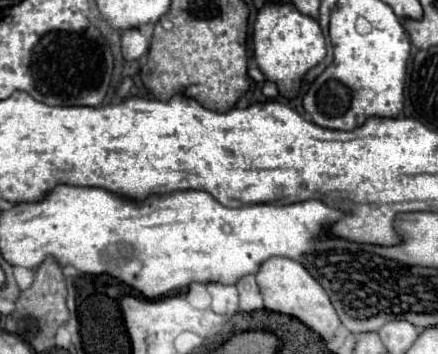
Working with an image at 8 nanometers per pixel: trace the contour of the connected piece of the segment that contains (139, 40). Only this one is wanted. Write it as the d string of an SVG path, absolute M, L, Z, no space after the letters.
M137 29L123 31L123 35L121 35L121 53L123 53L125 61L139 59L147 49L149 49L149 41Z

